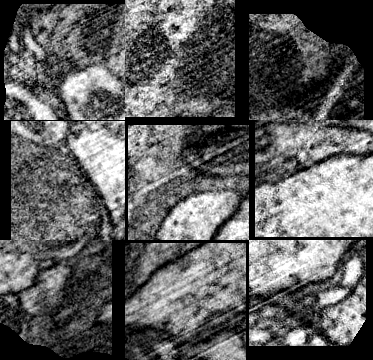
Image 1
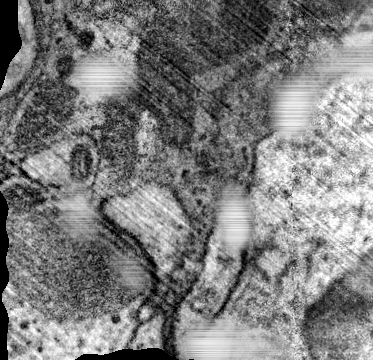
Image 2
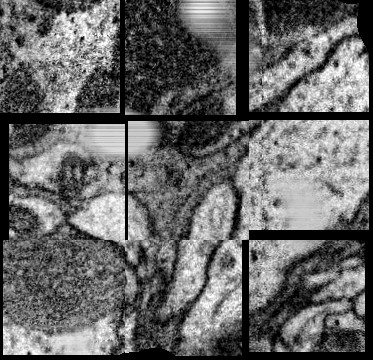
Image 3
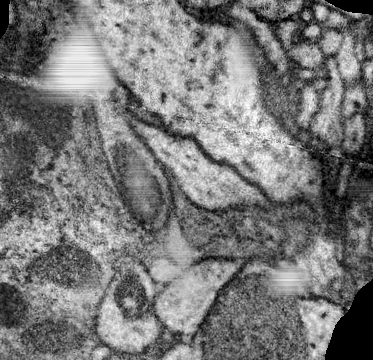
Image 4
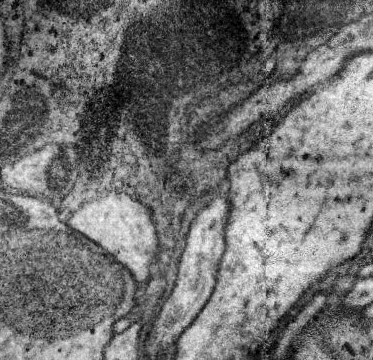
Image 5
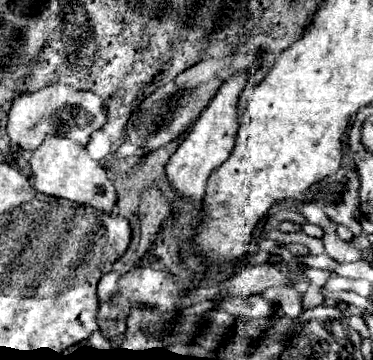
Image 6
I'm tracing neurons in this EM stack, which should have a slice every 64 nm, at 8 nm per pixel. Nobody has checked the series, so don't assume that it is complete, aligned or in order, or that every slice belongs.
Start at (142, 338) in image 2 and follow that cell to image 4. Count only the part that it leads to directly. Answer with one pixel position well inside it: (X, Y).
(317, 265)

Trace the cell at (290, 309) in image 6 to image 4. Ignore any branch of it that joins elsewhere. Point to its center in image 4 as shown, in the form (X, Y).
(355, 98)

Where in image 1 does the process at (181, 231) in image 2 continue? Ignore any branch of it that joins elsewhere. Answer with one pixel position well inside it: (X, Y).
(108, 162)

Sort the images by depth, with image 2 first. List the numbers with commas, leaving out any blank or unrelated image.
2, 5, 3, 1, 4, 6

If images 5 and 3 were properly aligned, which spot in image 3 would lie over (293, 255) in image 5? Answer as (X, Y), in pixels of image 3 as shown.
(285, 246)

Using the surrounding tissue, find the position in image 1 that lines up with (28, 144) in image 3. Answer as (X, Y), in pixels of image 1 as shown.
(71, 60)

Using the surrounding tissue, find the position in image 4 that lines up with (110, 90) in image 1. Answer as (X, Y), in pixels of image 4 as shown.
(121, 307)

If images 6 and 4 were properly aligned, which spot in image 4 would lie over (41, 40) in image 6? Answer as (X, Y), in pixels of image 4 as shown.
(48, 303)

